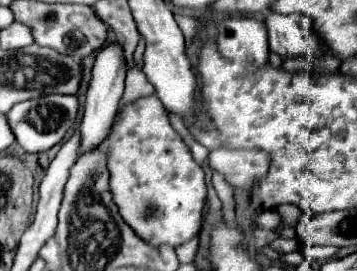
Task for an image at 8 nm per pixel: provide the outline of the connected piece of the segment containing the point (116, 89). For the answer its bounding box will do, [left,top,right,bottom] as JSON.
[81,43,127,153]

